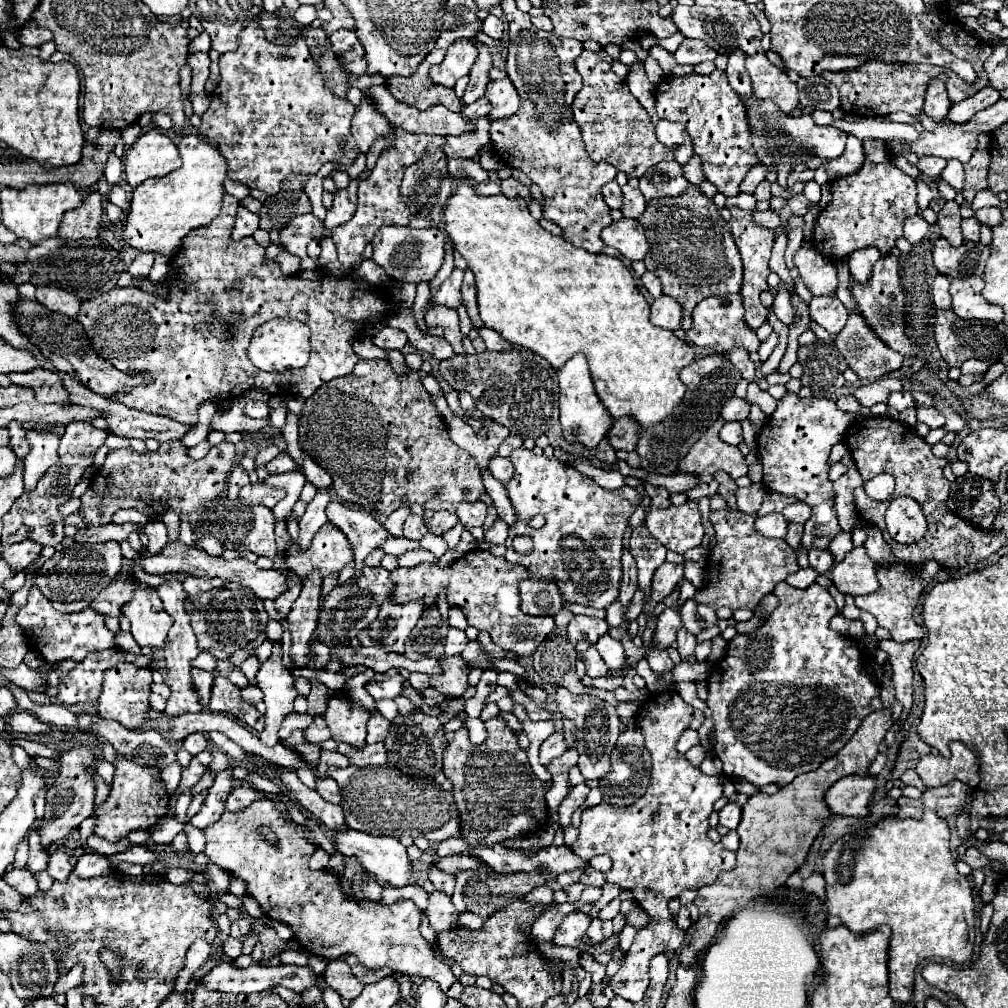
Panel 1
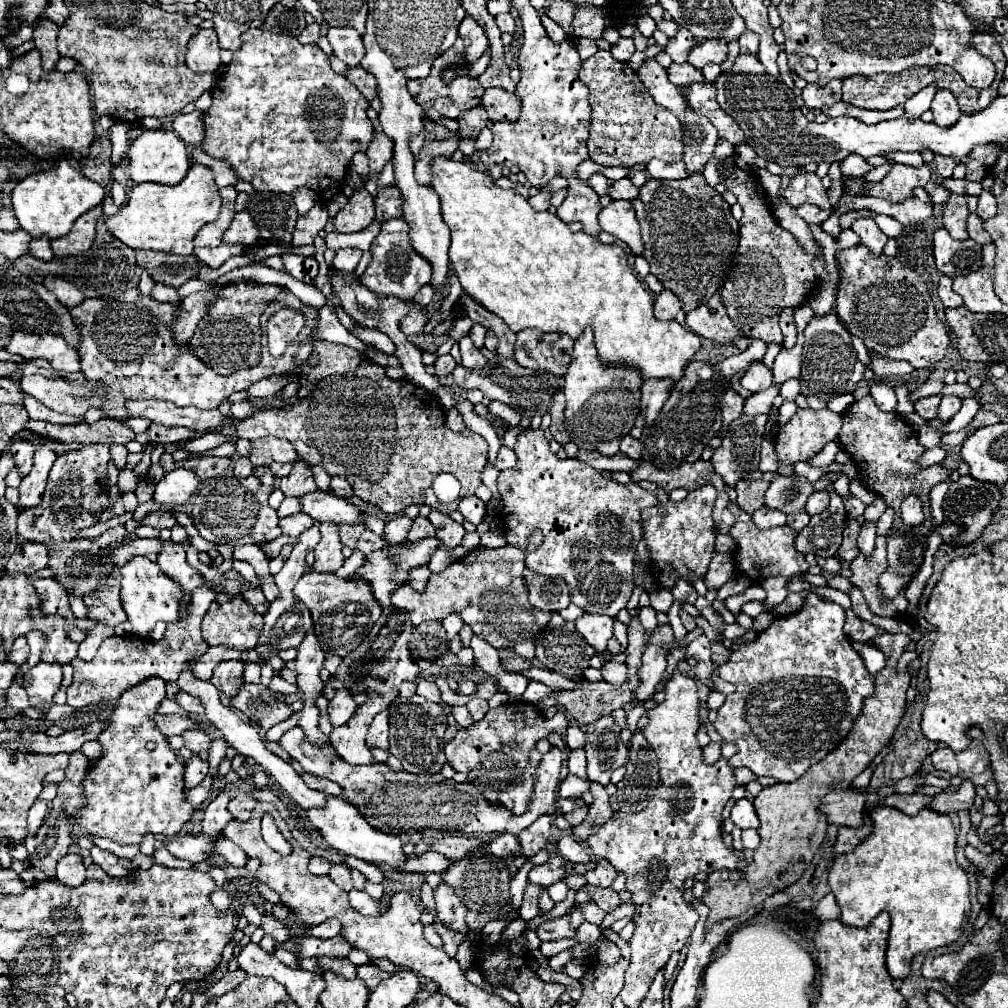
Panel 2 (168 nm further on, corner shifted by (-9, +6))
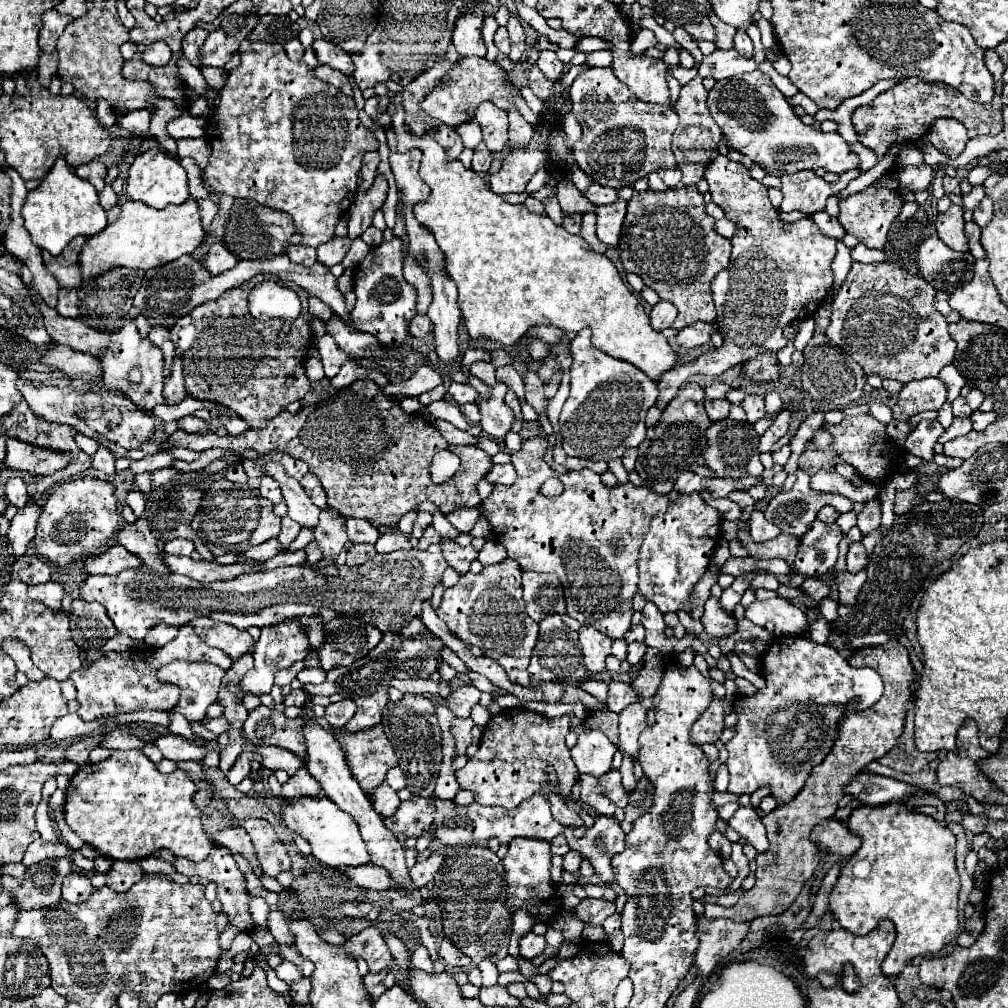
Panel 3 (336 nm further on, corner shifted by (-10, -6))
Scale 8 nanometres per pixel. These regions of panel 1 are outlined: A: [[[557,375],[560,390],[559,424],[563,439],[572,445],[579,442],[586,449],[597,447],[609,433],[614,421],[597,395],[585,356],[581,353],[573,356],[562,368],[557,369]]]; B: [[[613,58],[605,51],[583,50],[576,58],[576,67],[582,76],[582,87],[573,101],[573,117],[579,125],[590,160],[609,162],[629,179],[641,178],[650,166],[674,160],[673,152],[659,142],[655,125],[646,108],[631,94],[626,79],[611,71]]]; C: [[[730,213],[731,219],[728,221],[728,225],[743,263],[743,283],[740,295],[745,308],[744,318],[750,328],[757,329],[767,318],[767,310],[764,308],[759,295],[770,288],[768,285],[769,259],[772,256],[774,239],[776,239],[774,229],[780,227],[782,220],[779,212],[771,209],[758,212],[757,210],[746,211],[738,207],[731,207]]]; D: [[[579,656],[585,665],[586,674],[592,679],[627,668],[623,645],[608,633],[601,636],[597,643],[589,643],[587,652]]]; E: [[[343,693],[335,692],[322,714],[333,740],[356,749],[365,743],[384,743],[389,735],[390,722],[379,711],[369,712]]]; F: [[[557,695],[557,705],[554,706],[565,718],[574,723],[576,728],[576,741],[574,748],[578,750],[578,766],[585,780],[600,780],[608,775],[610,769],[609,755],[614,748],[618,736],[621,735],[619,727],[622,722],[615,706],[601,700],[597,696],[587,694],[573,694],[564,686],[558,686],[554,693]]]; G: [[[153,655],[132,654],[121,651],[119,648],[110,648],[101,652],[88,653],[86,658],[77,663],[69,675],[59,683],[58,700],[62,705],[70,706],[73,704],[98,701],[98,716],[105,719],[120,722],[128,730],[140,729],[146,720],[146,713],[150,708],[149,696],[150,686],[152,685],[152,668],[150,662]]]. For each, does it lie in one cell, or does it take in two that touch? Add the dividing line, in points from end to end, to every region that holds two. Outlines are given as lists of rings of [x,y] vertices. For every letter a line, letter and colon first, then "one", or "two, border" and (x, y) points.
A: one
B: one
C: two, border (752, 211), (751, 220), (756, 225), (773, 230)
D: two, border (596, 643), (596, 649), (608, 672)
E: two, border (371, 712), (365, 726), (366, 742)
F: one
G: two, border (149, 667), (138, 666), (126, 660), (110, 667), (102, 675), (98, 700)

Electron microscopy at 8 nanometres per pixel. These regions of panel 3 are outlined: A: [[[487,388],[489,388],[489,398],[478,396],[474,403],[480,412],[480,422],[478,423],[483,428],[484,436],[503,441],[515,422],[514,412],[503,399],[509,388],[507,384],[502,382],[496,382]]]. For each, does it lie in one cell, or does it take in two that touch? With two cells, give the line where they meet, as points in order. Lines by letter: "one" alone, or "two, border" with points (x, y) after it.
A: one

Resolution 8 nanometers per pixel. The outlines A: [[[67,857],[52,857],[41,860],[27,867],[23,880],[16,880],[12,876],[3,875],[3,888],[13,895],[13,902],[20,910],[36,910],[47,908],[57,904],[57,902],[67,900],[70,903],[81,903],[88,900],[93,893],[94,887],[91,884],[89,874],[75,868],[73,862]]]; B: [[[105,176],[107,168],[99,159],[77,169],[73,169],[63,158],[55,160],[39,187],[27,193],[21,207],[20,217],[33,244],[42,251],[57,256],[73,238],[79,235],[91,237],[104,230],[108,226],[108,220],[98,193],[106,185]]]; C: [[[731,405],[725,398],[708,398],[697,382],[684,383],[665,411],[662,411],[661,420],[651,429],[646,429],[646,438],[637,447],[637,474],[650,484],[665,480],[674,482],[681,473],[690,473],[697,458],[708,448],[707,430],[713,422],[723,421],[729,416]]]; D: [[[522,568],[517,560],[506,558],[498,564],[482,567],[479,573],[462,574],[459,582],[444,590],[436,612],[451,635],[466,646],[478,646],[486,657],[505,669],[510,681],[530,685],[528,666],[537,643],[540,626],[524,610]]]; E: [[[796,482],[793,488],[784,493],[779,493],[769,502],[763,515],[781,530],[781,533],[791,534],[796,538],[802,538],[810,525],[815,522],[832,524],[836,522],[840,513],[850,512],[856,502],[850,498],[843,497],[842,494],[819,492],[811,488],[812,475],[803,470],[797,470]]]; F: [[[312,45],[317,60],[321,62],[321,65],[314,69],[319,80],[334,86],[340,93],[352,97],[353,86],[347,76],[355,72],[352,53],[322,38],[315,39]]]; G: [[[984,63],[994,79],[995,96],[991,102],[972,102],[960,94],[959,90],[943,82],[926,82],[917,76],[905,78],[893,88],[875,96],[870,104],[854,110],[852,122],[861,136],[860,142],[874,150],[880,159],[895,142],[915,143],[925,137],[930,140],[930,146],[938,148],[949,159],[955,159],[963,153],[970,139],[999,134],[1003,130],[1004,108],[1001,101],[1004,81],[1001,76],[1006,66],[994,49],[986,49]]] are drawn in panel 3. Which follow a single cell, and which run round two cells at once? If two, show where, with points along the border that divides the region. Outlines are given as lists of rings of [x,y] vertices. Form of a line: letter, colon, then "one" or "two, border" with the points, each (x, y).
A: two, border (74, 867), (62, 879), (62, 898)
B: two, border (75, 169), (74, 171), (80, 177), (86, 179), (97, 193)
C: two, border (707, 398), (703, 402), (703, 407), (706, 414), (713, 421)
D: one
E: two, border (840, 512), (834, 506), (824, 505), (816, 514), (817, 521)
F: two, border (321, 65), (330, 65), (346, 75)
G: two, border (925, 137), (928, 128), (939, 117), (946, 116), (956, 118), (964, 126), (970, 138)

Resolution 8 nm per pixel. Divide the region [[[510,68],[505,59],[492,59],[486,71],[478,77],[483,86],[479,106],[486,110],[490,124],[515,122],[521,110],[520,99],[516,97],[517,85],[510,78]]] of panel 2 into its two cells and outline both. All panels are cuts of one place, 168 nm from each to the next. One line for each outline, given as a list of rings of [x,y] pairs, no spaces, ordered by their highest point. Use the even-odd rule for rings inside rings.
[[[492,59],[486,71],[478,77],[483,89],[488,87],[504,88],[508,93],[515,93],[517,85],[510,78],[510,68],[507,67],[505,59]]]
[[[488,87],[483,89],[479,106],[486,110],[490,124],[495,122],[515,122],[521,110],[520,99],[515,93],[508,93],[504,88]]]

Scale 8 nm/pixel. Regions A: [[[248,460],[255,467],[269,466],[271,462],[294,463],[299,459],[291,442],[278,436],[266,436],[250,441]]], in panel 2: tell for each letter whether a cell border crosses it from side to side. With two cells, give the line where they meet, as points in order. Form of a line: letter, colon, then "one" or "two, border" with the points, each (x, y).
A: one

